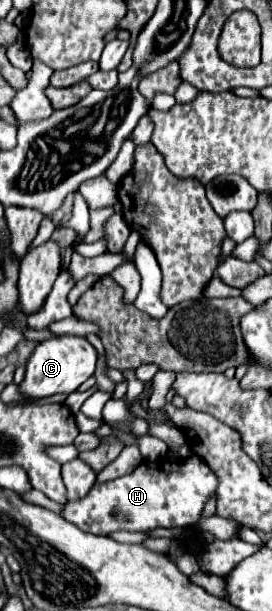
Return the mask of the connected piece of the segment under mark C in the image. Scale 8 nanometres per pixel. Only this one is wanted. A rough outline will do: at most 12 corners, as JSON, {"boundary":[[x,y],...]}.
{"boundary":[[83,336],[37,344],[19,390],[71,394],[93,376],[97,350]]}

